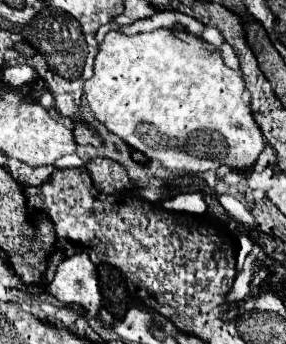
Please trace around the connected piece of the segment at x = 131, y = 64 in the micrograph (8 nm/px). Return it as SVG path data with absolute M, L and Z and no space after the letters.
M155 29L137 35L109 31L99 45L93 77L85 81L83 89L91 111L111 133L143 153L147 161L161 163L173 177L215 171L221 165L245 169L257 161L265 145L249 107L251 95L245 93L241 75L227 69L221 53L213 45L203 39L187 43L173 29Z

